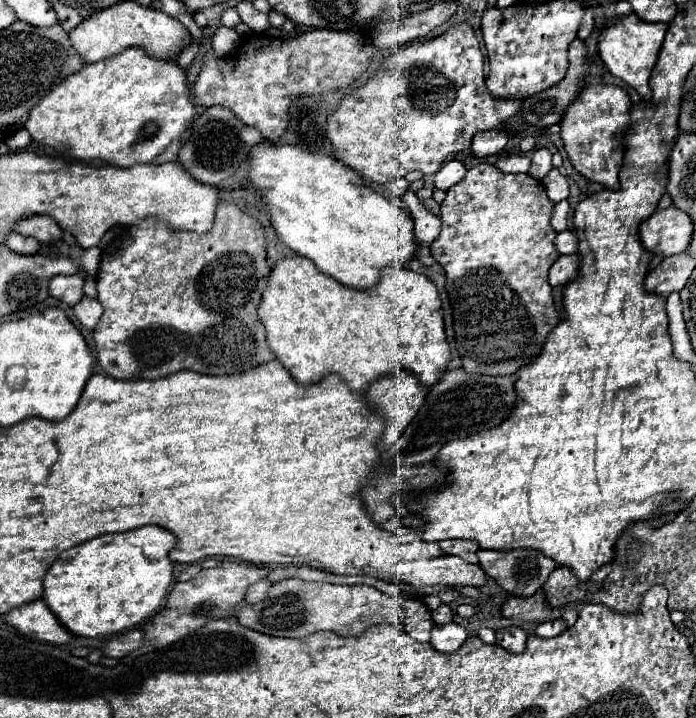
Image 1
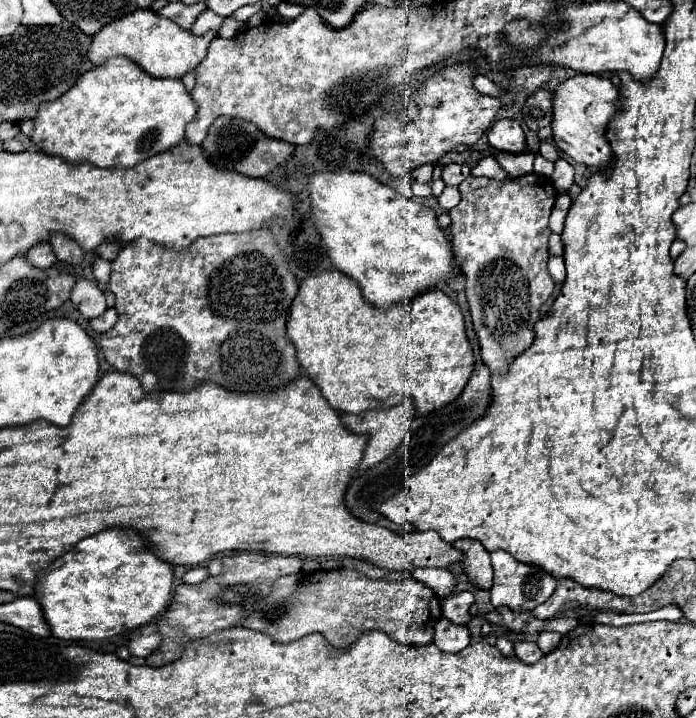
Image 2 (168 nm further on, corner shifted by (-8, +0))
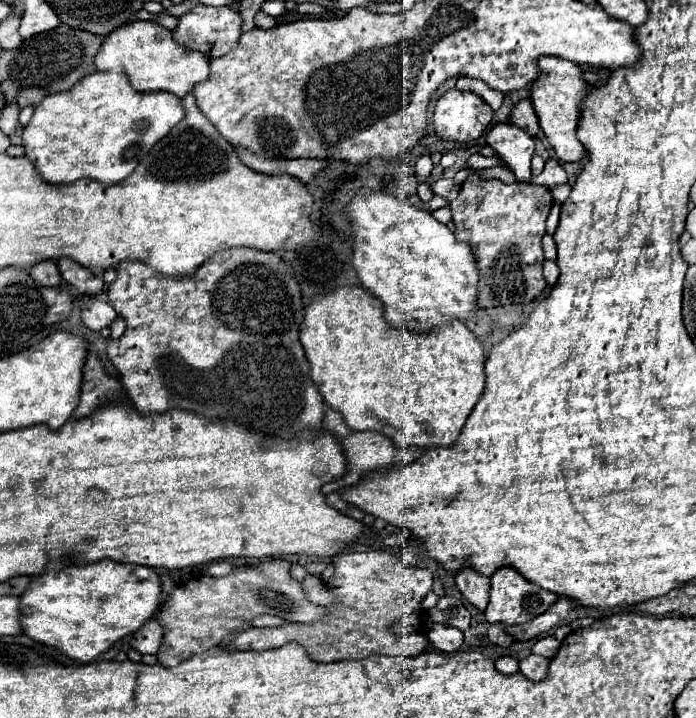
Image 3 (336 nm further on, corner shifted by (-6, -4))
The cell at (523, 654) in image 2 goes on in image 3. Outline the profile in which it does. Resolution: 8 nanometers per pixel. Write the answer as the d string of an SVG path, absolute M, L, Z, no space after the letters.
M528 655L520 661L520 671L528 677L528 679L542 679L546 677L546 669L548 669L550 659L540 657L540 655Z

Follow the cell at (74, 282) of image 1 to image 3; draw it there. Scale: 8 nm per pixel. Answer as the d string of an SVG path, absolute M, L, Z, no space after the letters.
M86 297L84 305L82 305L82 323L92 329L92 331L100 331L102 327L108 327L112 323L112 319L116 317L116 311L110 303L94 299L94 297Z

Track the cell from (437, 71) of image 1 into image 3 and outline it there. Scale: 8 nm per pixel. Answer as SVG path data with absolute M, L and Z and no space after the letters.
M452 87L436 101L432 123L442 141L472 143L486 131L492 117L494 111L486 101L470 91Z

